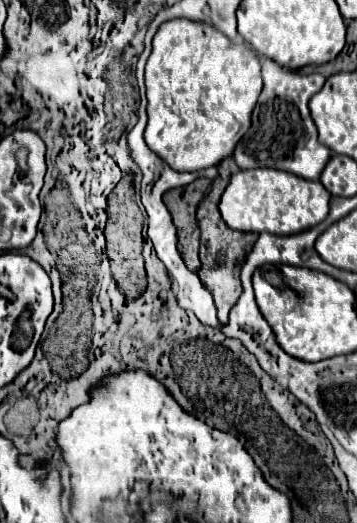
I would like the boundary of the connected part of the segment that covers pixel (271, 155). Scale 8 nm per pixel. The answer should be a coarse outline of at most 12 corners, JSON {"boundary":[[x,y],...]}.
{"boundary":[[263,62],[239,168],[319,180],[331,158],[309,100],[325,78]]}

